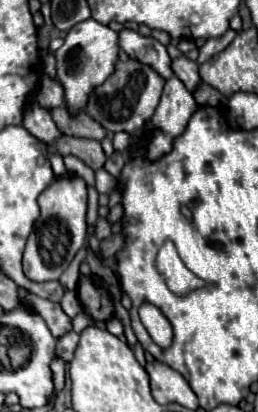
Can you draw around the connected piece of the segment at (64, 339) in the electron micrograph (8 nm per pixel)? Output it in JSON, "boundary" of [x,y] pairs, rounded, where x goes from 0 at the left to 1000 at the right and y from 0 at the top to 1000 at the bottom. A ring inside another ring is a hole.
{"boundary":[[[287,801],[256,806],[248,816],[217,820],[217,850],[209,850],[209,864],[217,869],[240,869],[256,883],[279,874],[287,864],[287,845],[302,835],[302,811]]]}

